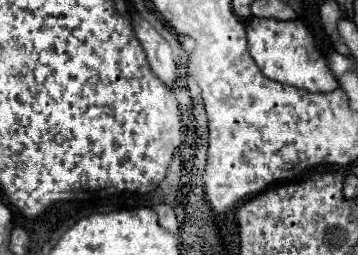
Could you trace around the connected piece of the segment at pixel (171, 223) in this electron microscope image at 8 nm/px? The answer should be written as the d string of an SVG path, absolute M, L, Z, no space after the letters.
M160 204L156 210L158 210L158 220L160 220L160 224L164 224L166 230L176 232L176 230L178 230L178 220L176 220L174 210L172 210L168 204Z

